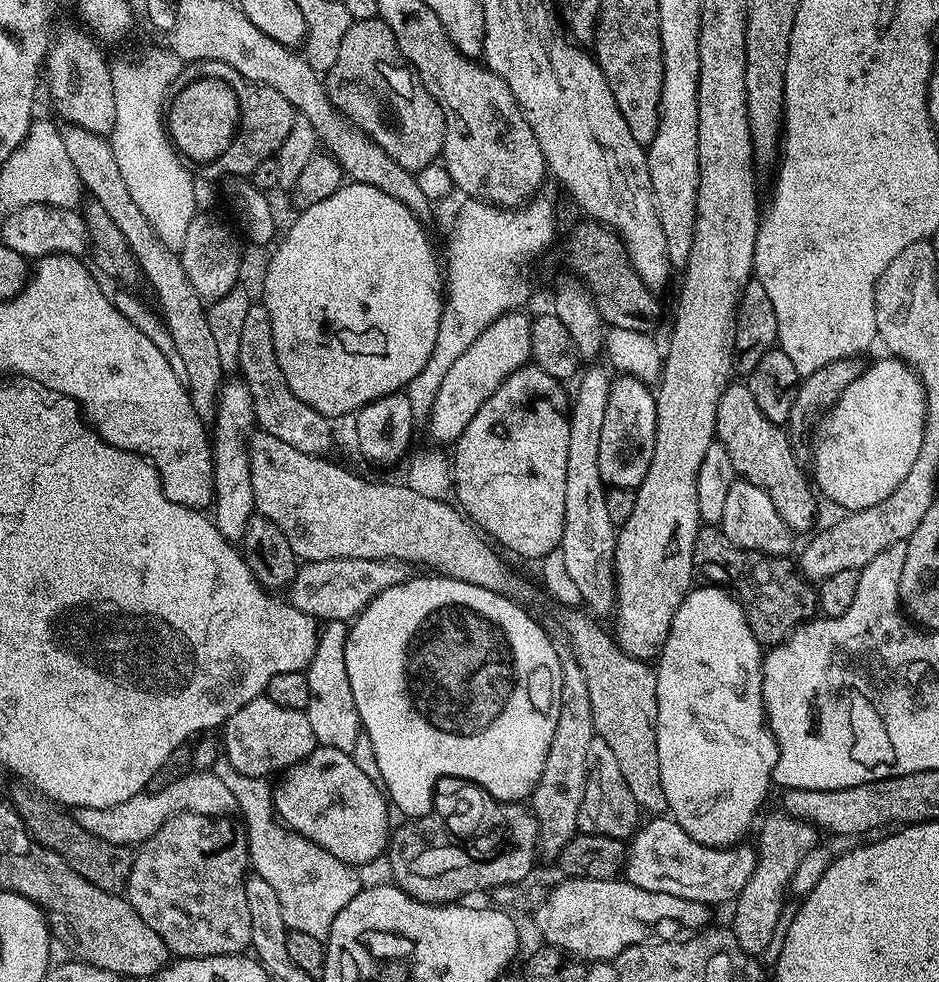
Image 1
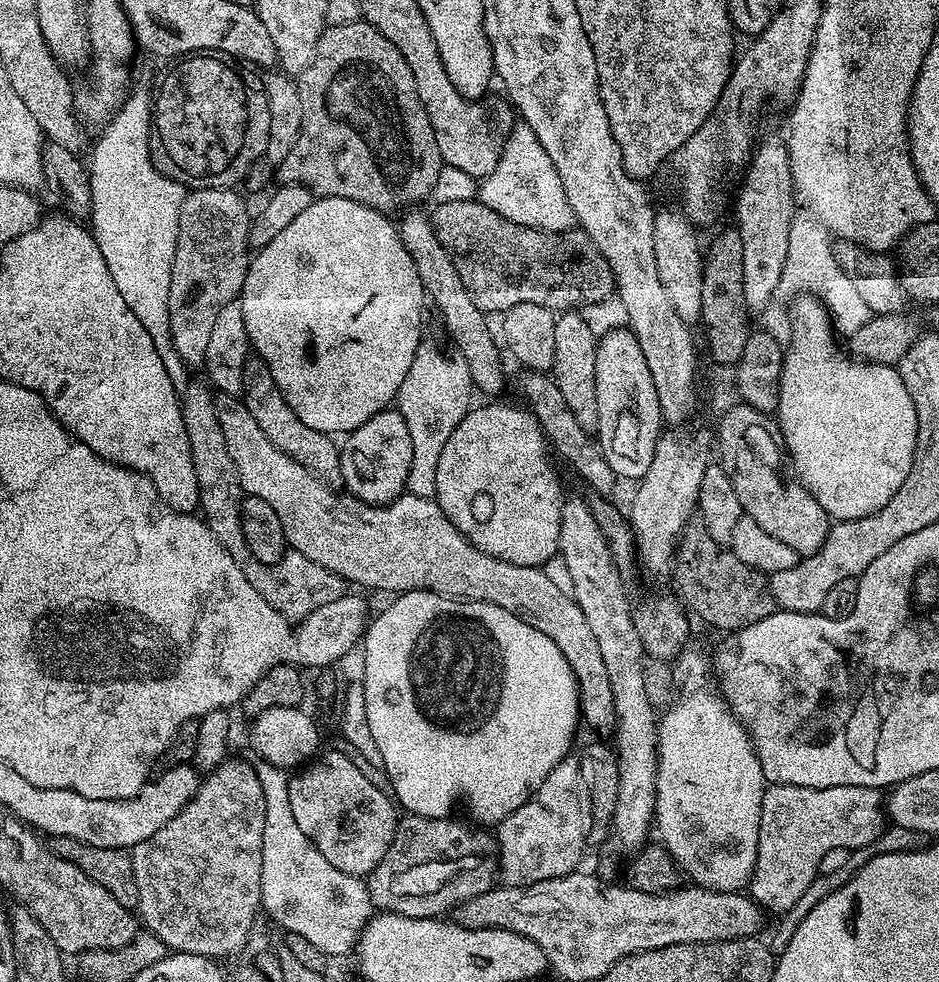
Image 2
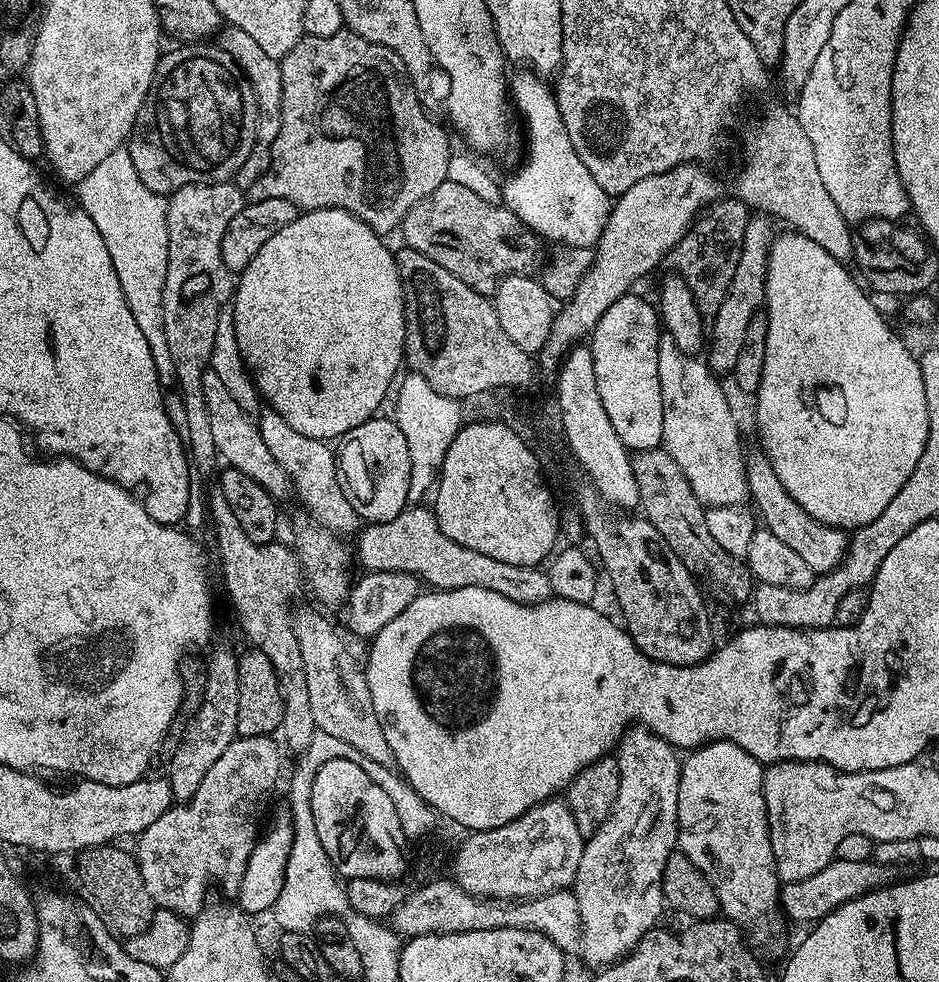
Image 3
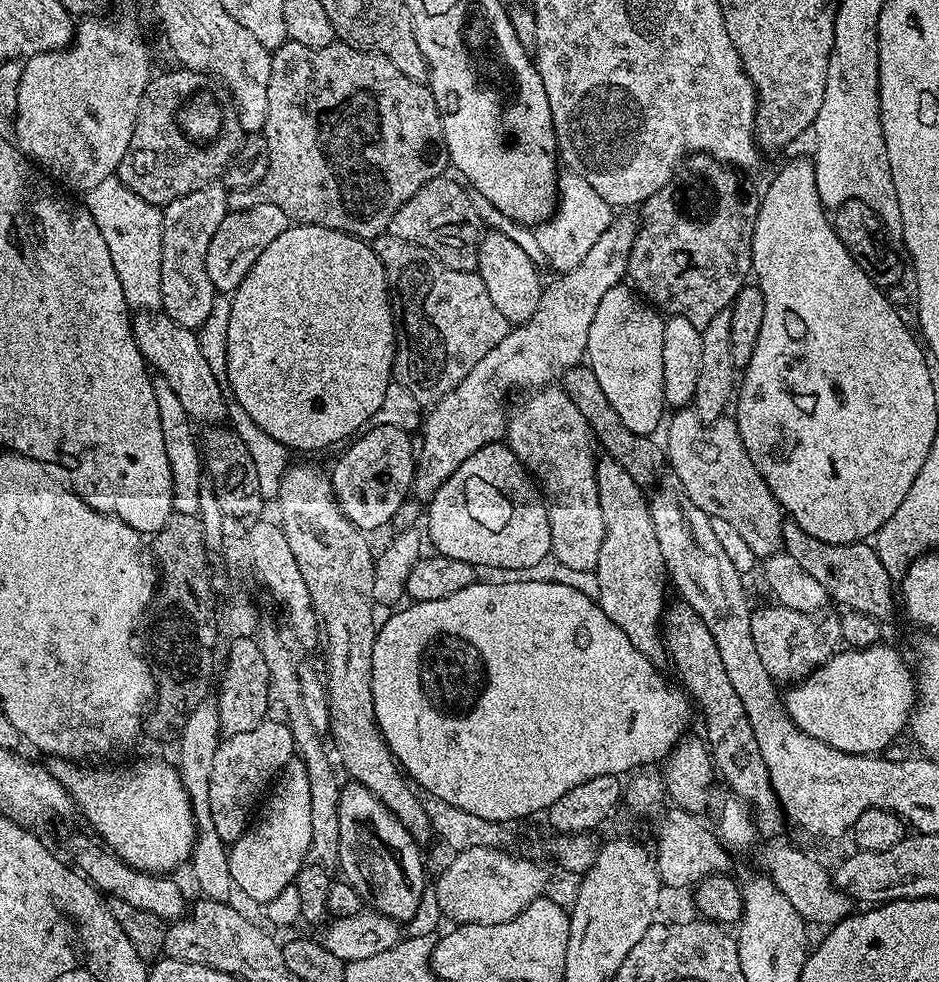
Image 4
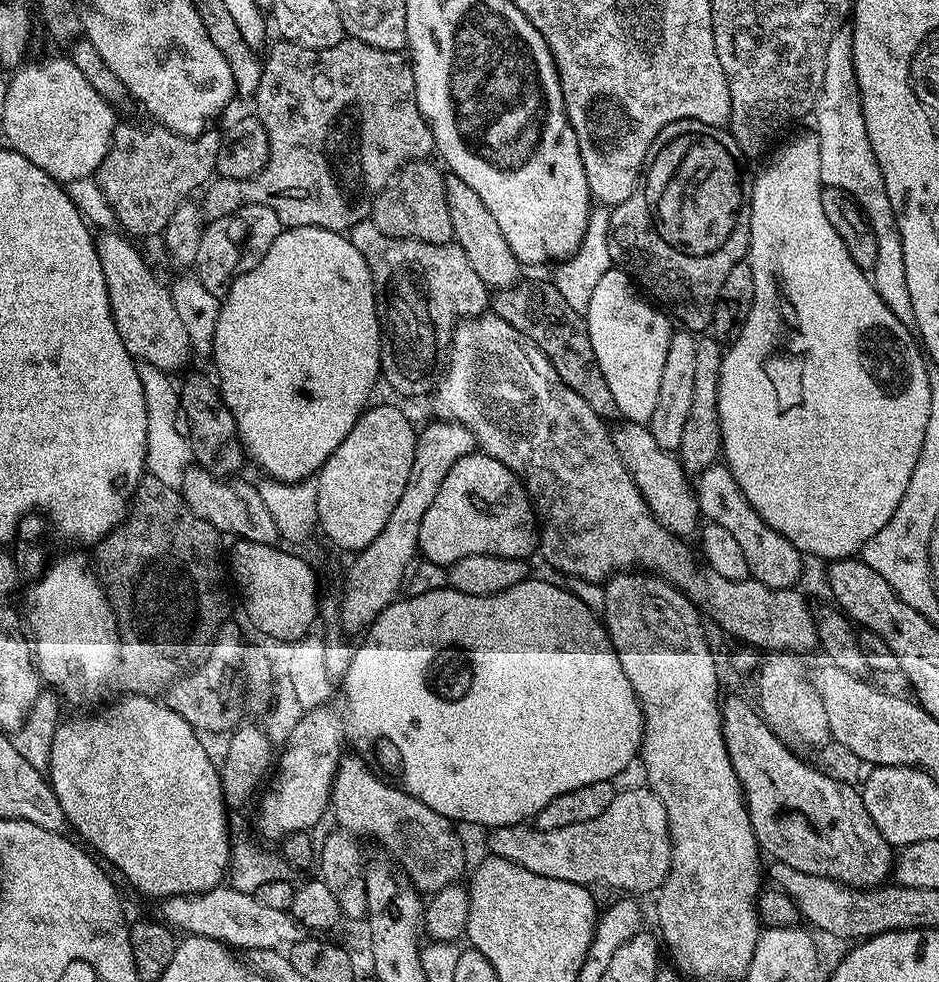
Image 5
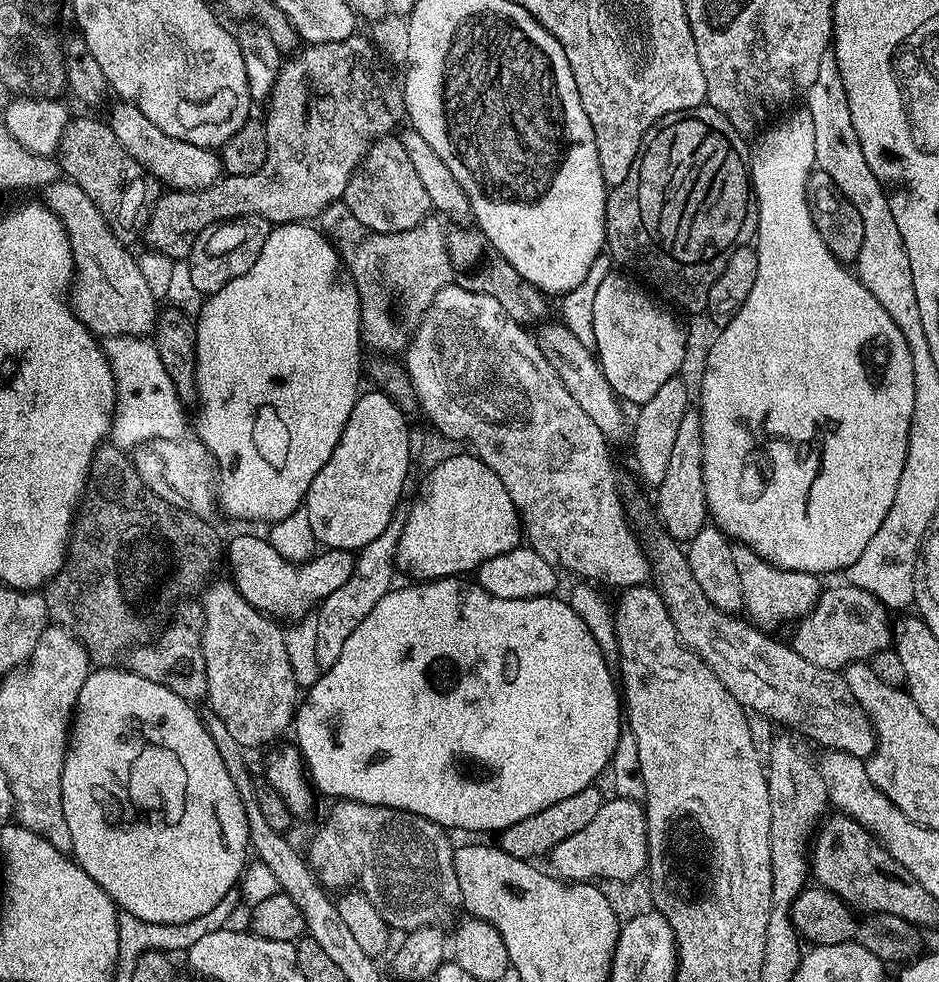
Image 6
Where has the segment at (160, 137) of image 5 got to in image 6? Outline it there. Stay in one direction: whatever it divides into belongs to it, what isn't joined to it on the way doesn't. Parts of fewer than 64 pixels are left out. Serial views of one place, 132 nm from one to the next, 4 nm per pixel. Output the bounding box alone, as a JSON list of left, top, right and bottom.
[58,114,162,246]

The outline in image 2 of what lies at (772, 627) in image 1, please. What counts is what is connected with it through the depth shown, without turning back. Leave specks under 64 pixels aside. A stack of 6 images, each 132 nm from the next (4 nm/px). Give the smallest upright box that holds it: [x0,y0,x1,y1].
[674,522,778,634]

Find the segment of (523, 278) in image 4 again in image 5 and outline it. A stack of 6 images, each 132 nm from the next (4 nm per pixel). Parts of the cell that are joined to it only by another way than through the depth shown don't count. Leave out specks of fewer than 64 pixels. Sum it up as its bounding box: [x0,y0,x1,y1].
[444,174,522,290]

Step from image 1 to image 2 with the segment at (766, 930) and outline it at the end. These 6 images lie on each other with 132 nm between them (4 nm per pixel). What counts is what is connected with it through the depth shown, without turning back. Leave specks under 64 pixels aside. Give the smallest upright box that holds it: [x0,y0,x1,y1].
[750,784,886,913]

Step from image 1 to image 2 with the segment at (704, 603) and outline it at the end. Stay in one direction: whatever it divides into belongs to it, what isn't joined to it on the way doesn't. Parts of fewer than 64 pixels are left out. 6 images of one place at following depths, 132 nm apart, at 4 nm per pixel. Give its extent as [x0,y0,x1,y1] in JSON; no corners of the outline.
[654,650,766,892]

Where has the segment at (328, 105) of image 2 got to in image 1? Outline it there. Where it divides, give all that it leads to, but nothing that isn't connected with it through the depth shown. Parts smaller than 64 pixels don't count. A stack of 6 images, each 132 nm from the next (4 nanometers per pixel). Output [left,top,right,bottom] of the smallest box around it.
[326,18,444,174]

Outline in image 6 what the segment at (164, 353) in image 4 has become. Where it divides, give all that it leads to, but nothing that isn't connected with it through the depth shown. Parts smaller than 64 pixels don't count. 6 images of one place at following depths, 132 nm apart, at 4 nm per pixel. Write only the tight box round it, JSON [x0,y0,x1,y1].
[42,178,158,338]

